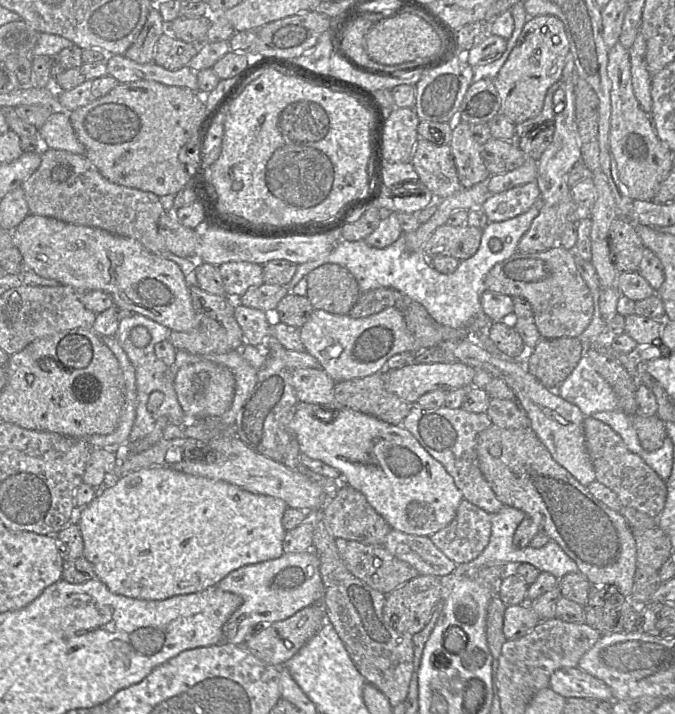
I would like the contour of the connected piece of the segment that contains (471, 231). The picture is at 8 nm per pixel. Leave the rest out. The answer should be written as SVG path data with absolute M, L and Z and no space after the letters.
M444 224L434 230L421 250L429 257L450 256L459 261L472 257L478 250L482 229L469 226Z

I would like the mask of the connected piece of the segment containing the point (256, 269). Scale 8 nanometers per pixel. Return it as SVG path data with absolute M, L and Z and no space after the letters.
M227 262L218 267L226 295L237 299L249 288L264 284L262 265L249 262Z

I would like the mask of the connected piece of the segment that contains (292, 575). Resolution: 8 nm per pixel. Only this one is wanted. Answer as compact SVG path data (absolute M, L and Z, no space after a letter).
M314 550L298 554L283 554L278 559L243 566L218 583L219 589L242 598L242 605L223 626L223 640L244 646L247 639L267 624L286 620L298 611L321 604L324 585L320 575L320 560Z

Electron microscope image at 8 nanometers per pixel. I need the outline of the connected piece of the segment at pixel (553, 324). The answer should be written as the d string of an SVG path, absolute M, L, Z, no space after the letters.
M560 245L534 253L517 251L497 263L484 284L486 290L527 300L542 338L579 338L591 323L594 313L591 291L576 267L573 252Z

